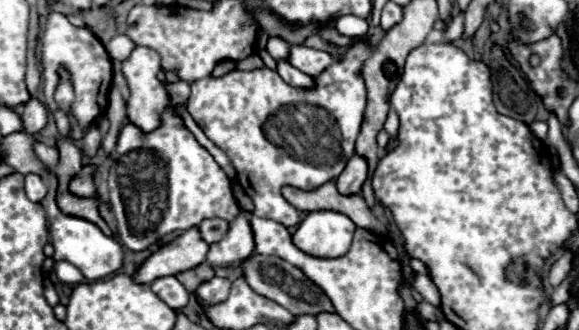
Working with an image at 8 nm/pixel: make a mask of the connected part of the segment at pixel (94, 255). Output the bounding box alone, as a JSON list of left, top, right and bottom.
[42,169,122,281]

